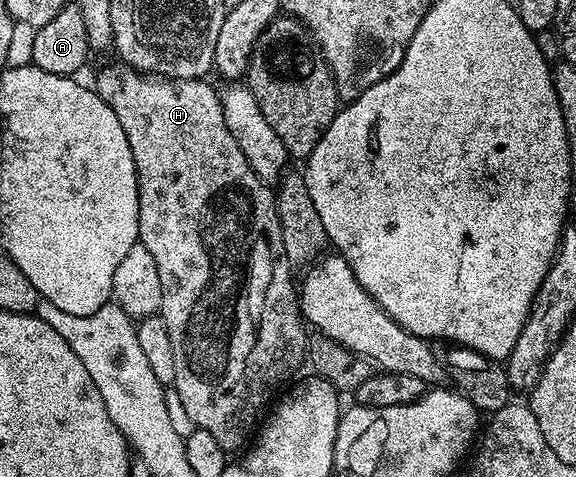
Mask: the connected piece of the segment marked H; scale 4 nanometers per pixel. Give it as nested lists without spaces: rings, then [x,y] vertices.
[[[114,61],[114,63],[113,63],[113,64],[111,64],[111,65],[110,65],[110,67],[105,67],[105,68],[103,68],[103,69],[102,69],[102,71],[101,71],[101,72],[99,72],[99,73],[98,73],[98,75],[97,75],[97,84],[95,84],[95,90],[96,90],[96,92],[97,92],[97,96],[98,96],[98,97],[100,97],[100,98],[101,98],[101,99],[102,99],[102,101],[103,101],[103,102],[104,102],[104,103],[106,103],[106,104],[107,104],[107,105],[111,105],[111,109],[112,109],[112,110],[113,110],[113,112],[114,112],[114,113],[115,113],[115,117],[119,117],[119,125],[123,125],[123,133],[127,133],[127,141],[128,141],[128,142],[129,142],[129,144],[130,144],[130,145],[131,145],[131,157],[135,157],[135,169],[136,169],[136,170],[137,170],[137,184],[138,184],[138,185],[139,185],[139,233],[138,233],[138,234],[137,234],[137,237],[138,237],[138,240],[139,240],[139,242],[141,242],[141,244],[142,244],[142,245],[144,245],[144,246],[145,246],[145,248],[146,248],[146,249],[147,249],[147,253],[151,253],[151,258],[152,258],[152,259],[154,259],[154,260],[155,260],[155,269],[159,269],[159,281],[160,281],[160,282],[161,282],[161,284],[162,284],[162,285],[163,285],[163,297],[162,297],[162,298],[161,298],[161,310],[160,310],[160,312],[159,312],[159,313],[160,313],[160,314],[161,314],[161,316],[162,316],[162,317],[163,317],[163,321],[167,321],[167,333],[168,333],[168,335],[169,335],[169,336],[170,336],[170,337],[171,337],[171,349],[172,349],[172,351],[174,351],[174,353],[175,353],[175,381],[174,381],[174,382],[173,382],[173,383],[172,383],[172,384],[171,384],[171,387],[172,387],[172,390],[175,390],[175,391],[177,391],[177,392],[178,392],[178,393],[179,393],[179,401],[183,401],[183,409],[187,409],[187,413],[188,413],[188,414],[189,414],[189,415],[190,415],[190,417],[191,417],[191,421],[192,421],[192,422],[193,422],[193,425],[194,425],[194,428],[197,428],[197,429],[200,429],[200,430],[203,430],[203,431],[206,431],[206,432],[207,432],[207,433],[211,433],[211,437],[215,437],[215,441],[219,441],[219,445],[220,445],[220,446],[221,446],[221,447],[222,447],[222,449],[224,449],[224,451],[225,451],[225,452],[227,452],[227,453],[233,453],[233,451],[237,451],[237,450],[238,450],[238,451],[237,451],[237,452],[240,452],[240,451],[241,451],[241,450],[242,450],[242,448],[244,448],[244,447],[245,447],[245,446],[246,446],[246,443],[245,443],[245,438],[247,438],[247,437],[248,437],[248,435],[249,435],[249,430],[251,430],[251,429],[252,429],[252,427],[253,427],[253,422],[255,422],[255,421],[256,421],[256,419],[257,419],[257,414],[259,414],[259,413],[260,413],[260,411],[261,411],[261,406],[263,406],[263,405],[264,405],[264,403],[265,403],[265,402],[267,402],[267,401],[268,401],[268,399],[269,399],[269,398],[271,398],[271,397],[272,397],[272,395],[273,395],[273,390],[275,390],[275,389],[276,389],[276,387],[277,387],[277,386],[279,386],[279,385],[280,385],[280,383],[281,383],[281,382],[283,382],[283,381],[284,381],[284,379],[285,379],[285,378],[287,378],[287,377],[288,377],[288,375],[289,375],[289,374],[291,374],[291,373],[292,373],[292,371],[293,371],[293,370],[295,370],[295,369],[296,369],[296,367],[297,367],[297,366],[299,366],[299,365],[300,365],[300,363],[302,363],[302,364],[304,364],[304,363],[305,363],[305,362],[306,362],[306,359],[307,359],[307,334],[306,334],[306,335],[305,335],[305,331],[306,331],[306,332],[307,332],[307,327],[306,327],[306,324],[305,324],[305,323],[304,323],[304,322],[303,322],[303,320],[302,320],[302,318],[301,318],[301,308],[300,308],[300,306],[299,306],[299,291],[298,291],[298,288],[297,288],[297,287],[296,287],[296,286],[295,286],[295,279],[294,279],[294,283],[293,283],[293,275],[294,275],[294,272],[293,272],[293,271],[292,271],[292,270],[291,270],[291,268],[290,268],[290,266],[289,266],[289,259],[288,259],[288,258],[287,258],[287,257],[286,257],[286,256],[285,256],[285,252],[284,252],[284,251],[282,251],[282,249],[281,249],[281,244],[280,244],[280,241],[281,241],[281,222],[280,222],[280,221],[279,221],[279,217],[278,217],[278,216],[277,216],[277,196],[276,196],[276,194],[275,194],[275,191],[274,191],[274,188],[273,188],[273,187],[272,187],[272,186],[270,186],[270,184],[268,184],[268,183],[264,183],[264,182],[263,182],[263,180],[261,180],[261,178],[260,178],[260,177],[258,177],[258,175],[256,175],[256,174],[255,174],[255,172],[254,172],[254,171],[253,171],[253,170],[252,170],[252,169],[251,169],[251,165],[247,165],[247,157],[243,157],[243,149],[239,149],[239,145],[238,145],[238,144],[237,144],[237,142],[236,142],[236,141],[235,141],[235,137],[231,137],[231,129],[227,129],[227,121],[225,121],[225,120],[224,120],[224,119],[223,119],[223,105],[222,105],[222,104],[221,104],[221,96],[220,96],[220,94],[219,94],[219,91],[218,91],[218,88],[216,88],[216,89],[215,89],[215,88],[213,88],[213,87],[212,87],[212,85],[211,85],[211,84],[209,84],[209,81],[206,81],[206,80],[205,80],[205,79],[183,79],[183,80],[180,80],[180,81],[162,81],[162,80],[161,80],[161,79],[160,79],[160,78],[157,78],[157,77],[143,77],[143,75],[142,75],[142,72],[139,72],[139,71],[136,71],[136,69],[135,69],[135,68],[133,68],[133,67],[131,67],[131,66],[128,66],[128,65],[126,65],[126,64],[124,64],[124,63],[122,63],[122,62],[120,62],[120,61]]]

